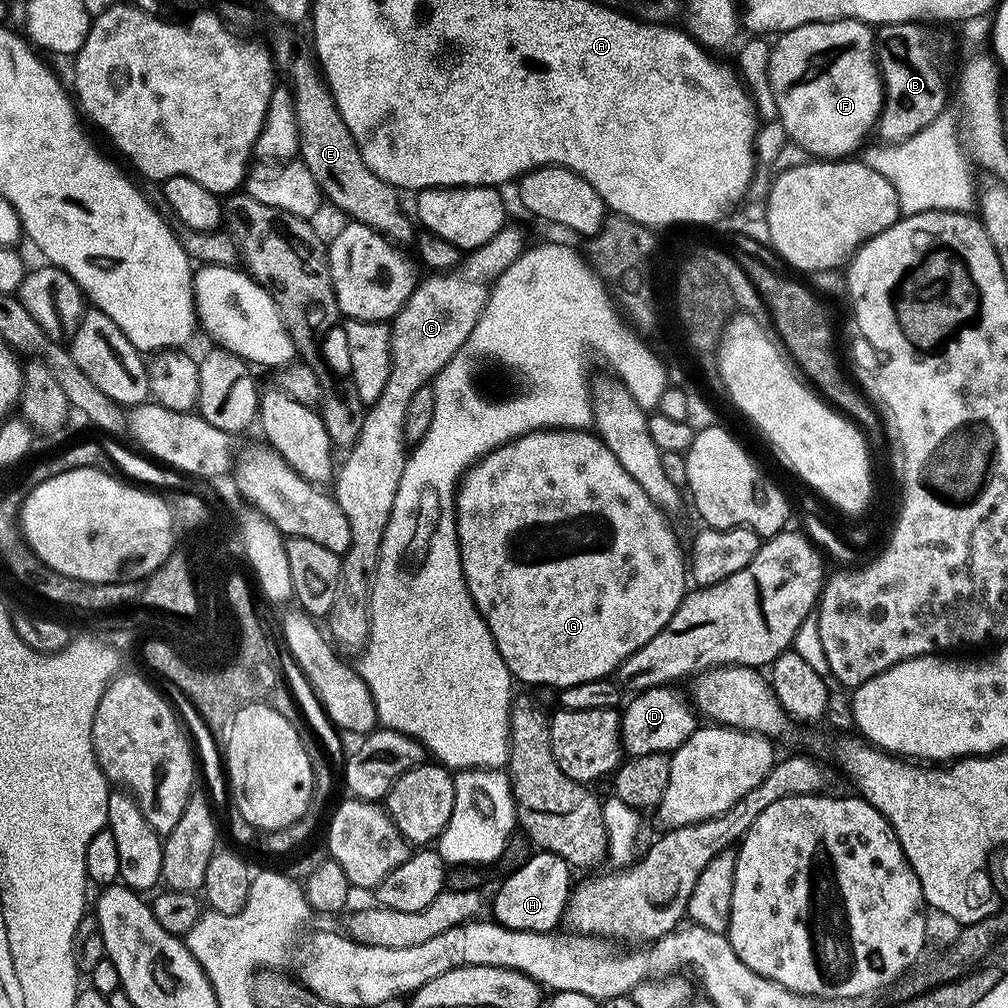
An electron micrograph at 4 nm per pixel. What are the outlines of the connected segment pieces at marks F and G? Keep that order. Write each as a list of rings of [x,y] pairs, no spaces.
[[[819,20],[783,33],[777,40],[780,41],[771,45],[769,82],[783,135],[805,148],[812,158],[838,160],[859,153],[856,151],[865,147],[864,139],[871,132],[873,135],[884,105],[884,82],[876,58],[873,29],[860,20]]]
[[[550,428],[527,432],[525,436],[487,452],[464,473],[456,489],[456,537],[460,543],[464,581],[498,646],[498,654],[502,654],[502,662],[506,662],[509,672],[519,683],[521,680],[524,684],[545,684],[559,690],[578,686],[578,682],[605,679],[621,661],[658,634],[686,595],[686,556],[680,553],[676,532],[668,525],[668,520],[669,517],[649,498],[646,490],[622,470],[622,462],[610,454],[600,437],[588,430]]]

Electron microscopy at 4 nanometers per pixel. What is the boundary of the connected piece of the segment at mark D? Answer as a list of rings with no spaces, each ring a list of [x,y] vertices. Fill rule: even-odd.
[[[672,686],[646,688],[637,691],[633,695],[636,697],[628,705],[623,705],[620,712],[620,747],[629,757],[674,753],[682,746],[682,742],[690,738],[690,734],[696,732],[698,716],[689,697],[674,689]]]

